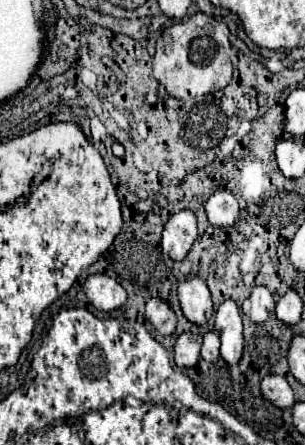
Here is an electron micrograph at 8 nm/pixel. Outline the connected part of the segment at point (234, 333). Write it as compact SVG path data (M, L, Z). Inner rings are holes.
M225 300L215 314L215 328L221 336L221 358L237 364L243 356L243 324L241 312L233 300Z

